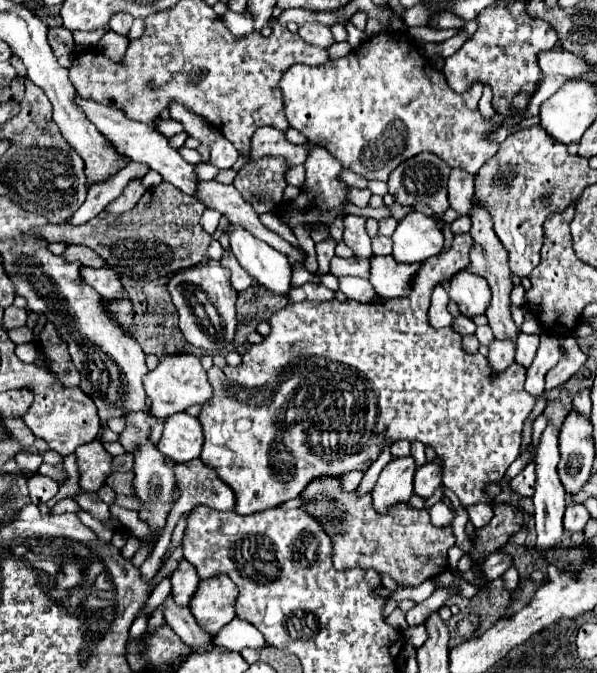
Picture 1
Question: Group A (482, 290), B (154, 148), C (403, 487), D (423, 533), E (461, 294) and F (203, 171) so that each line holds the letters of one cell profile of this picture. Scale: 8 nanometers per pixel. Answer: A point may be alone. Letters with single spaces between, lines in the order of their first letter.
A E
B
C
D
F

